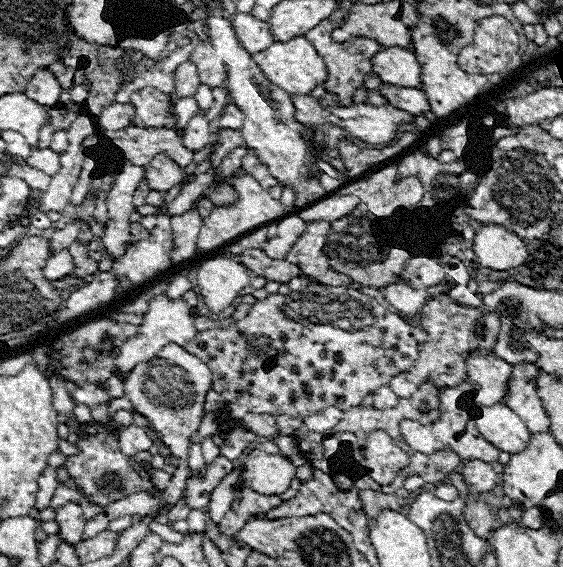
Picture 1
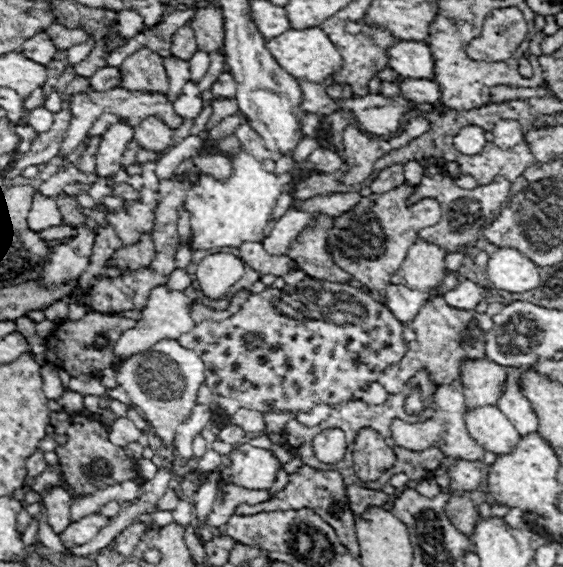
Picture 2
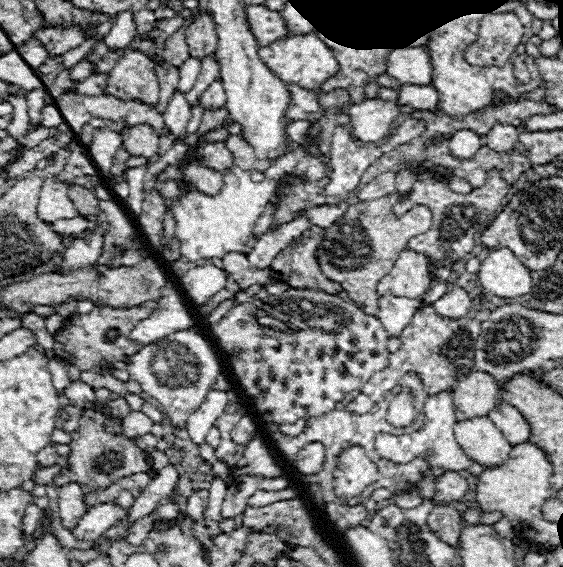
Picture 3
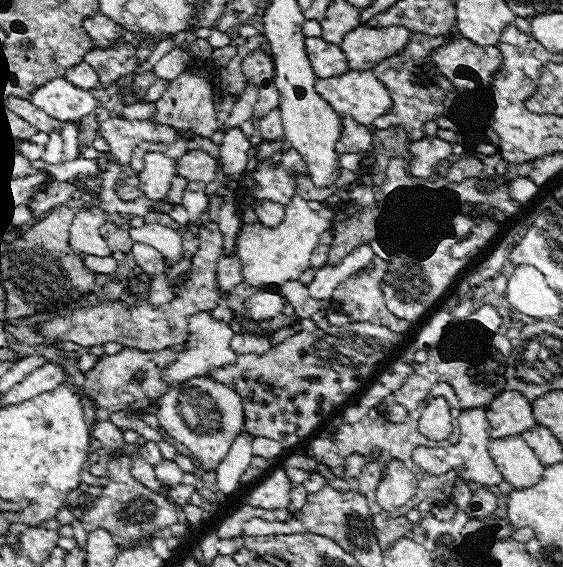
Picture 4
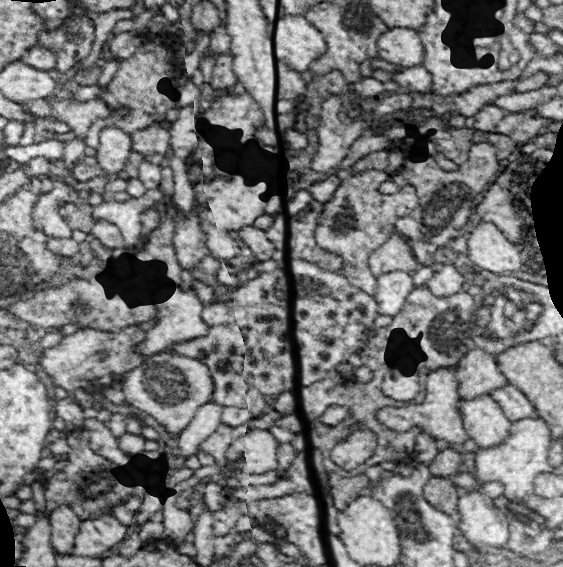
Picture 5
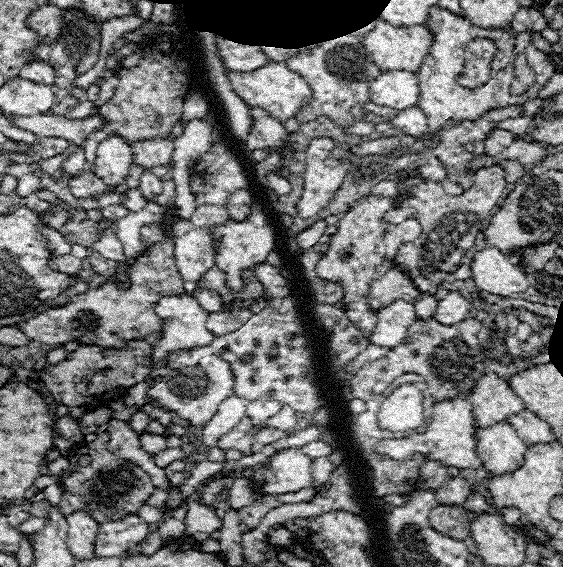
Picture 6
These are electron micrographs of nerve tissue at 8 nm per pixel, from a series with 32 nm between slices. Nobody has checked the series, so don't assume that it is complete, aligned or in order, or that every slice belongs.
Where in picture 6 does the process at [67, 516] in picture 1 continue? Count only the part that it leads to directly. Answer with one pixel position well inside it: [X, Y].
[82, 527]

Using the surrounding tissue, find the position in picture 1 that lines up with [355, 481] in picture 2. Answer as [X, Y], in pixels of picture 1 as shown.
[370, 486]

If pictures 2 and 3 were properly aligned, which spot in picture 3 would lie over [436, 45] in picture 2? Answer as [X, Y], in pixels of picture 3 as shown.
[431, 48]

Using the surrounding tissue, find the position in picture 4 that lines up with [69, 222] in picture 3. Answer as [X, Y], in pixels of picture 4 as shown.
[98, 259]

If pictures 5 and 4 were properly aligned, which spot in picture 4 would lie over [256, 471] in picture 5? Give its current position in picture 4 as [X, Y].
[265, 506]

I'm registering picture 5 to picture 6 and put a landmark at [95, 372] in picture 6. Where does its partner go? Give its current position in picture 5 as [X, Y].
[91, 357]

